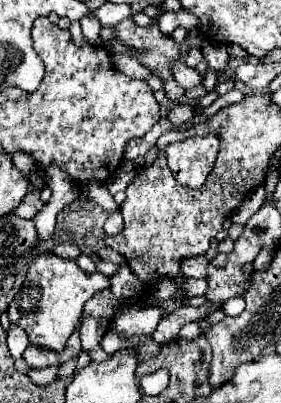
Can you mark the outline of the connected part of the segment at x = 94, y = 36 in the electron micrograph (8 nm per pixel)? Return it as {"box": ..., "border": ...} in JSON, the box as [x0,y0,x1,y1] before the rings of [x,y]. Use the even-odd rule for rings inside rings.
{"box":[81,16,101,44],"border":[[[83,16],[81,19],[81,30],[83,30],[83,36],[91,42],[91,44],[97,44],[101,42],[99,40],[99,20],[95,20],[95,16]]]}

